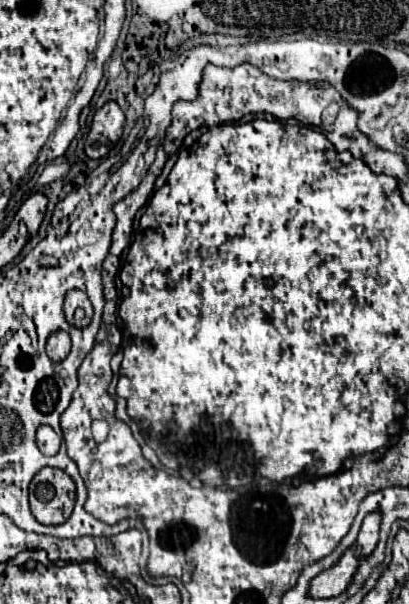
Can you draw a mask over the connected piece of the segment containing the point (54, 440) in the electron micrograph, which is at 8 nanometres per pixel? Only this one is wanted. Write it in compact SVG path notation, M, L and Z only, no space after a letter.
M40 426L36 432L36 444L40 448L42 454L46 456L54 456L60 450L60 436L50 428L50 426Z

